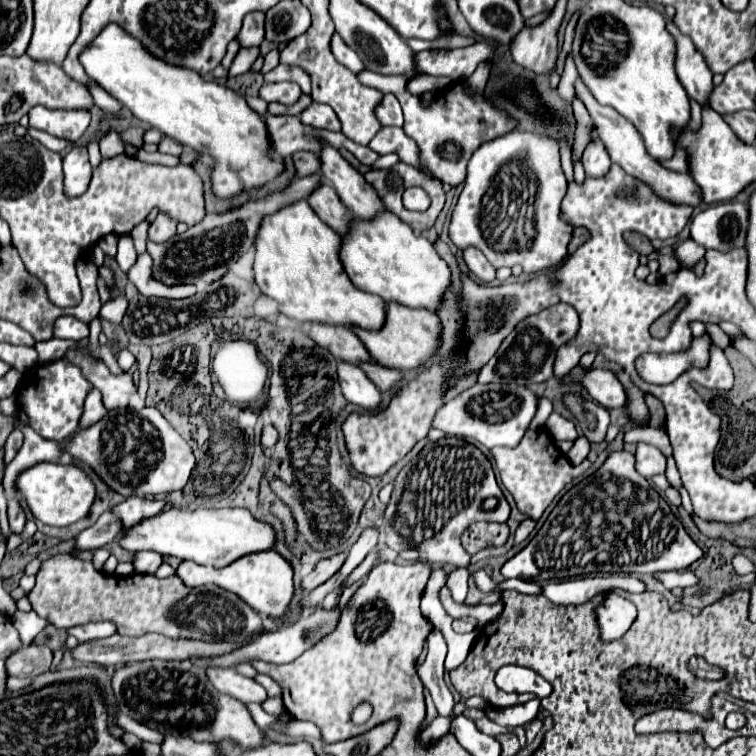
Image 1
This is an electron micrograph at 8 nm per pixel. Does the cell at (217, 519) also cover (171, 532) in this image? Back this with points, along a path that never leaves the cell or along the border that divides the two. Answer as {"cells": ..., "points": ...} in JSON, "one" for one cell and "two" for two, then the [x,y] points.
{"cells":"one","points":[[194,531]]}

